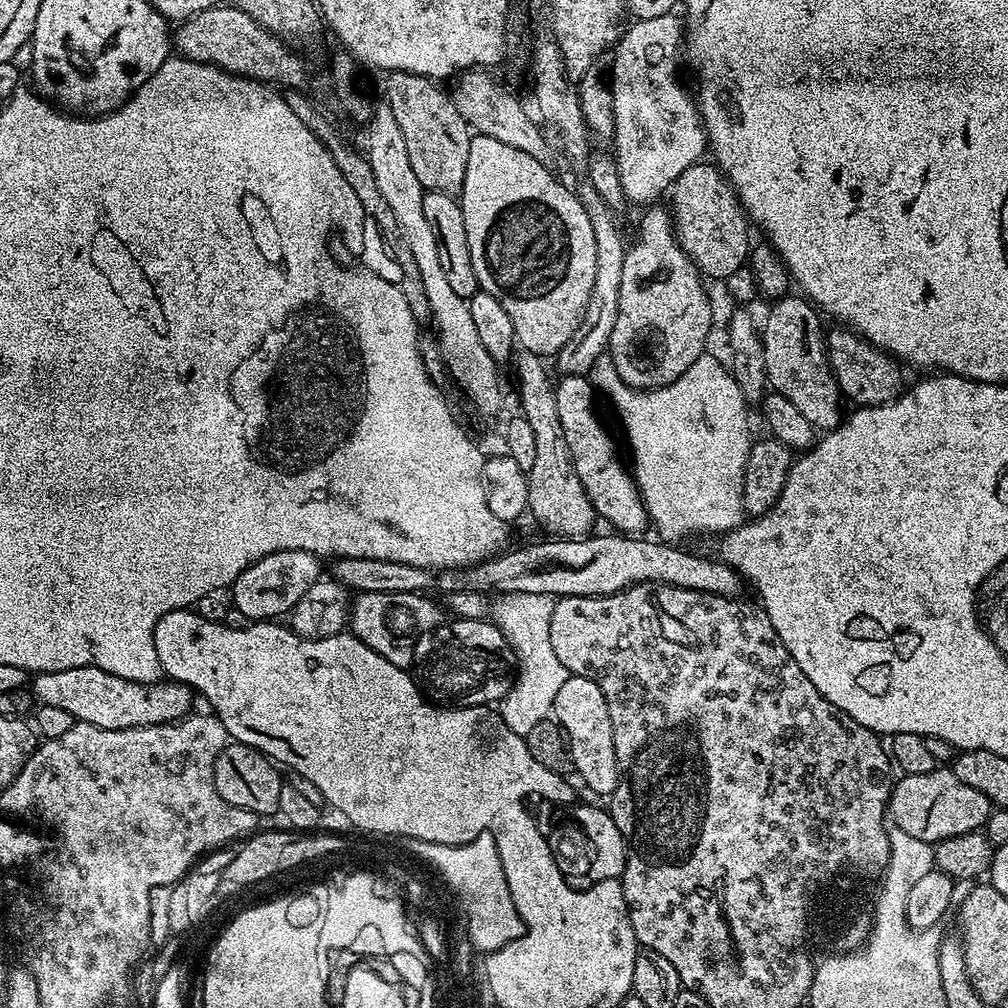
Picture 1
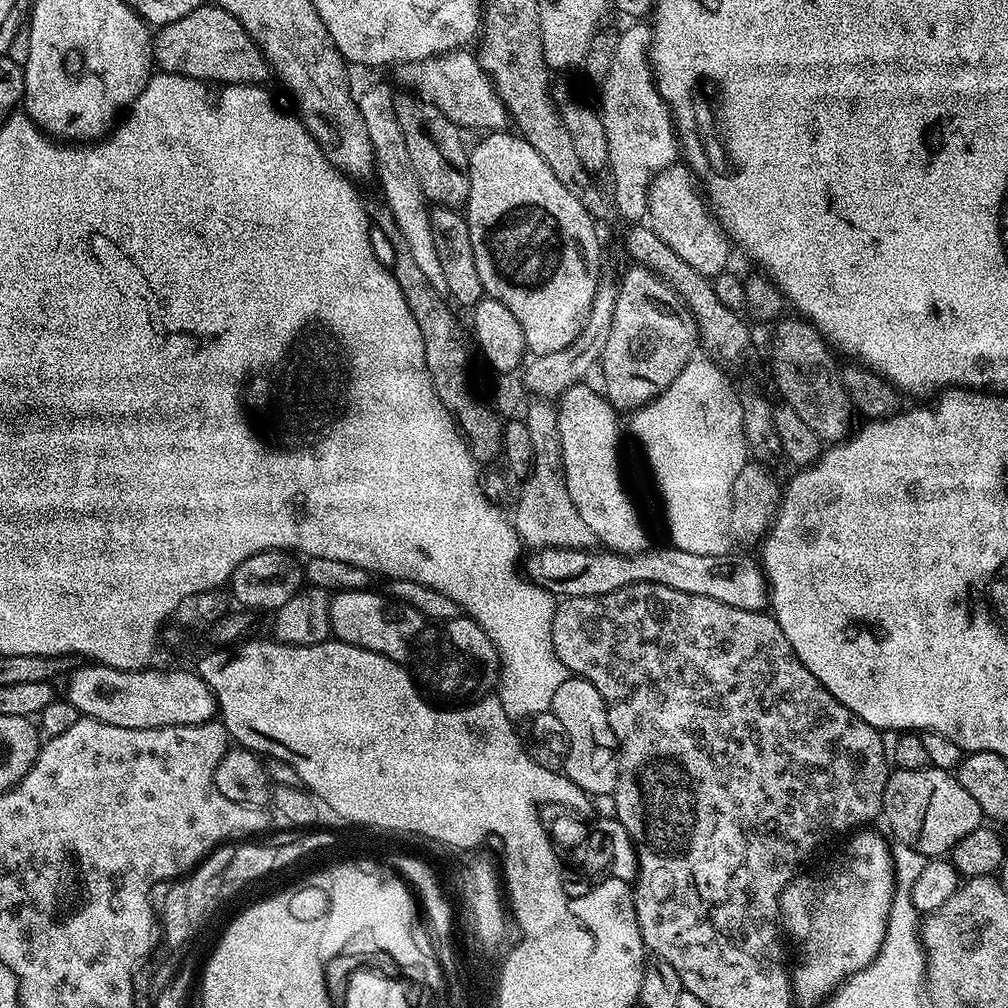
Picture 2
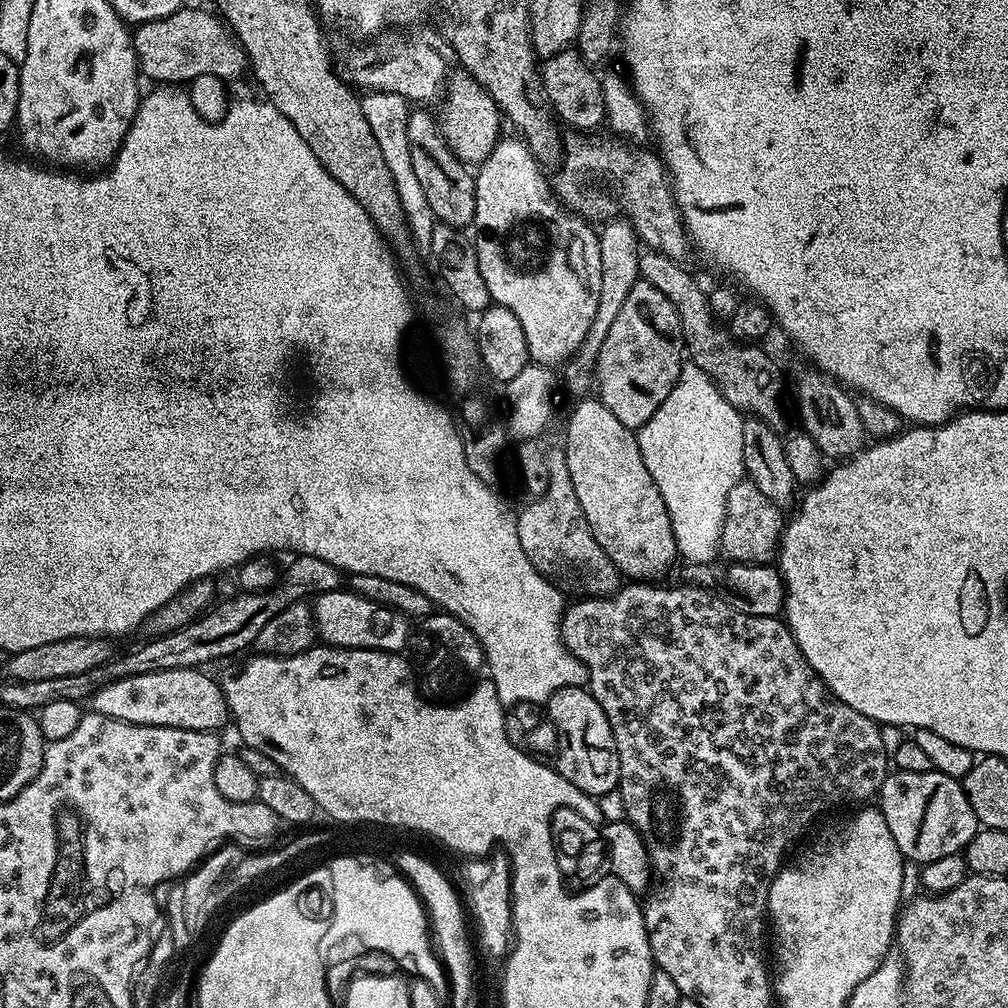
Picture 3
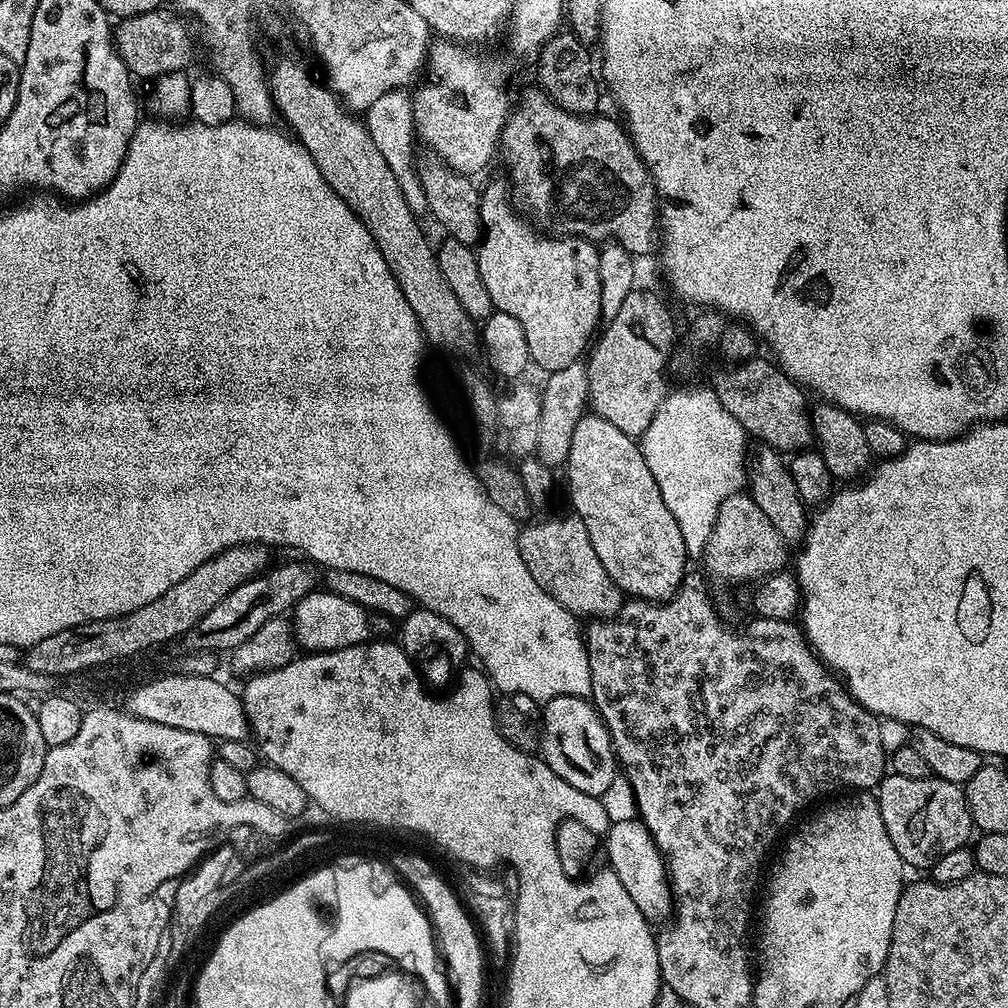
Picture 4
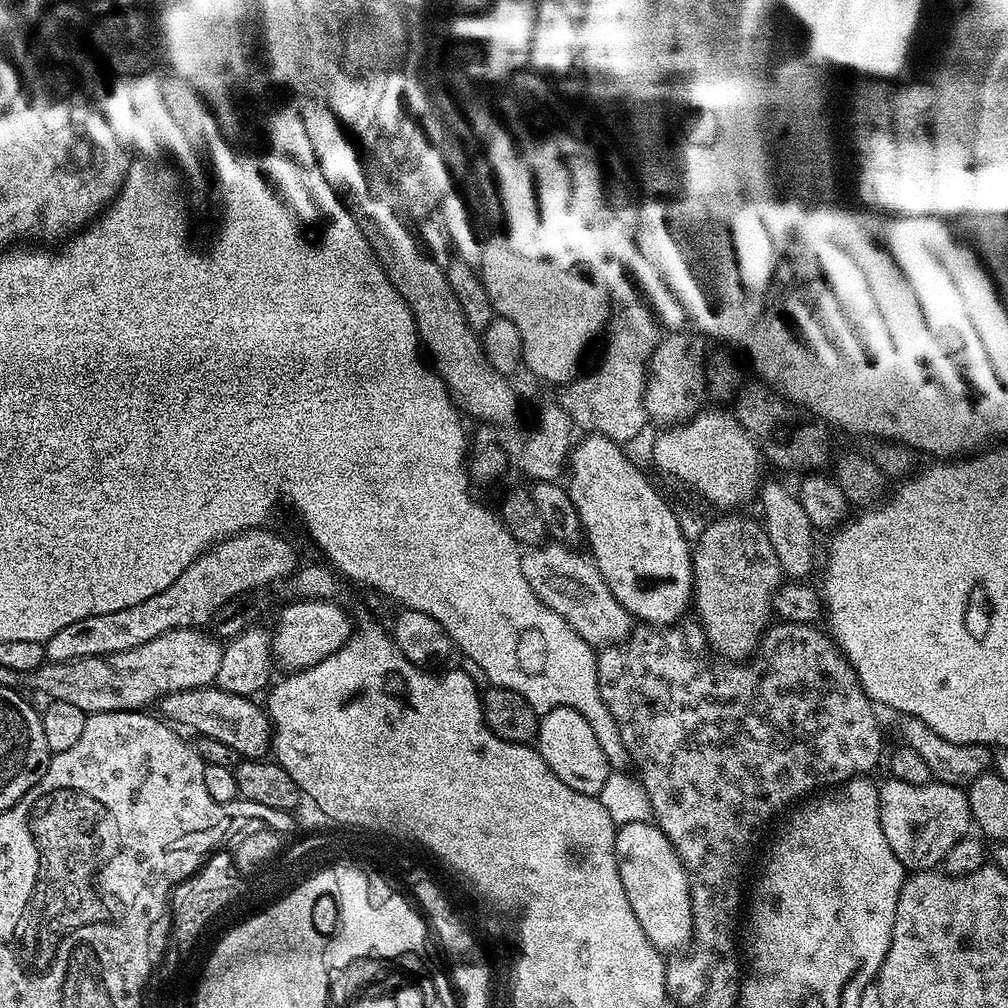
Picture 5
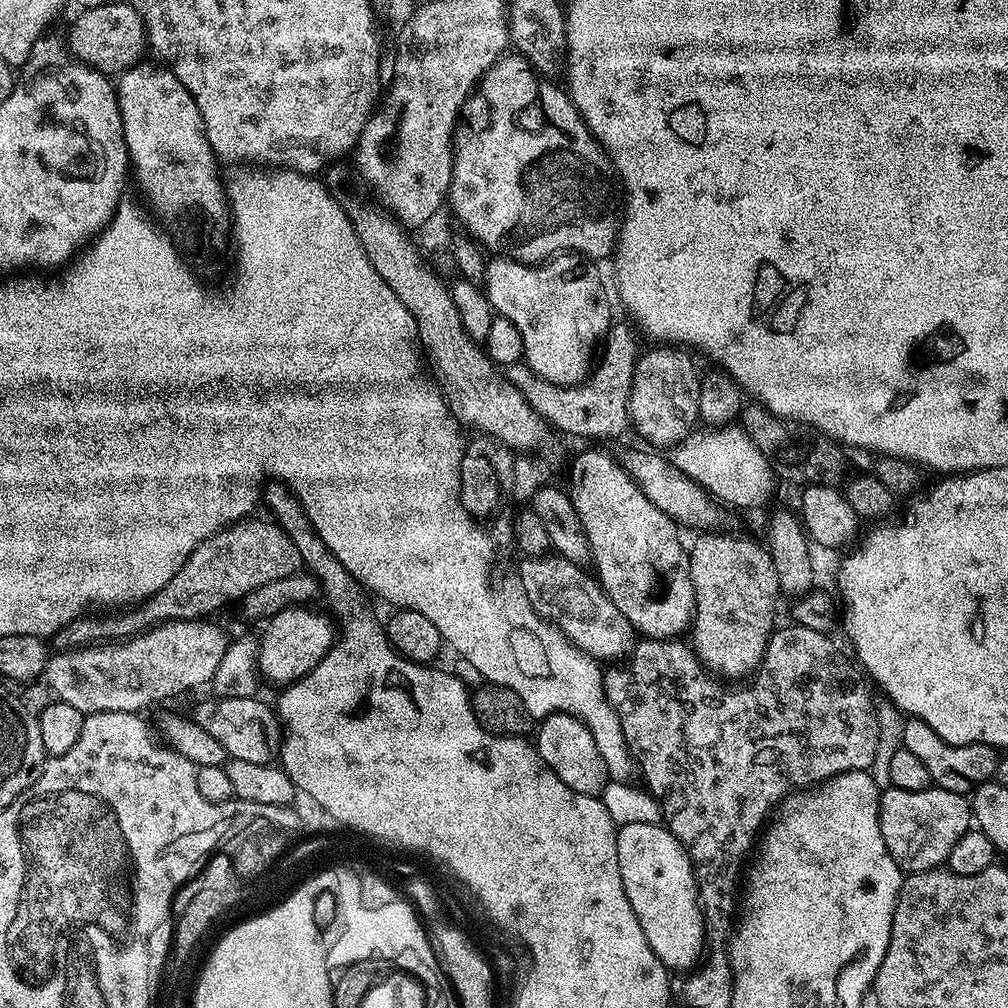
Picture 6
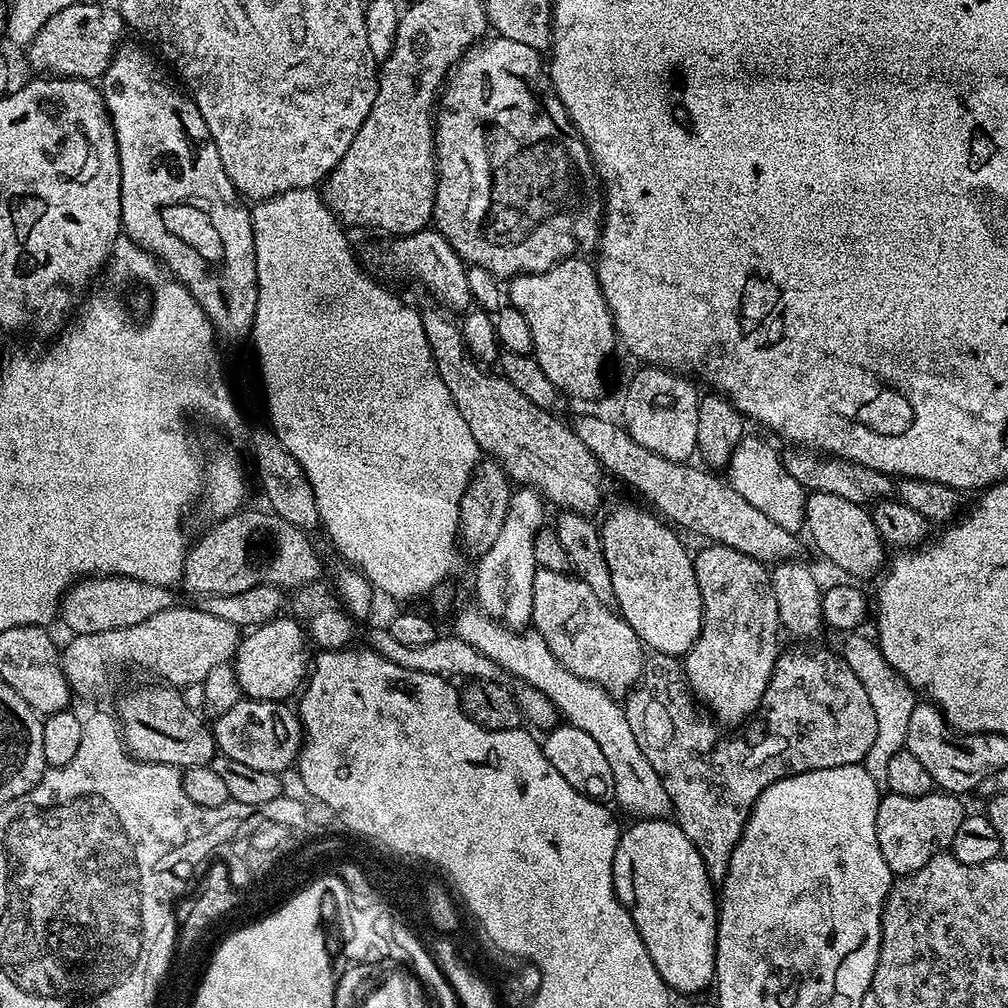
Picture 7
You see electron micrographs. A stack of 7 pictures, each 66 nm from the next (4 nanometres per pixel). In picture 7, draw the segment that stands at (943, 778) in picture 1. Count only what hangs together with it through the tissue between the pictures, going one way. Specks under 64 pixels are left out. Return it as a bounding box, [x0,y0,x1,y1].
[876,790,966,877]

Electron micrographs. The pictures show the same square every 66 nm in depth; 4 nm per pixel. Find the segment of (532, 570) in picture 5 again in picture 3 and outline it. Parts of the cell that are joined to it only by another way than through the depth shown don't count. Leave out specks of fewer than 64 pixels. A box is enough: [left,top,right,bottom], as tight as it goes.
[516,447,622,597]

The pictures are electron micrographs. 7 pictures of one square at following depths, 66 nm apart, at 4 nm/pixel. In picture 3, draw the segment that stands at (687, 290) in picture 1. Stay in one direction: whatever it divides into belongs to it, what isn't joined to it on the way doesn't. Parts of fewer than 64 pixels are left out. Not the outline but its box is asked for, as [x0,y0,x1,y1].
[594,282,685,430]

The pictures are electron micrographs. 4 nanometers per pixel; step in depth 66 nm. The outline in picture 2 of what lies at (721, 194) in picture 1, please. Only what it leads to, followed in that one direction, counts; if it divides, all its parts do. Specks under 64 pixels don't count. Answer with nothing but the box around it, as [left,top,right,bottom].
[646,162,734,278]

